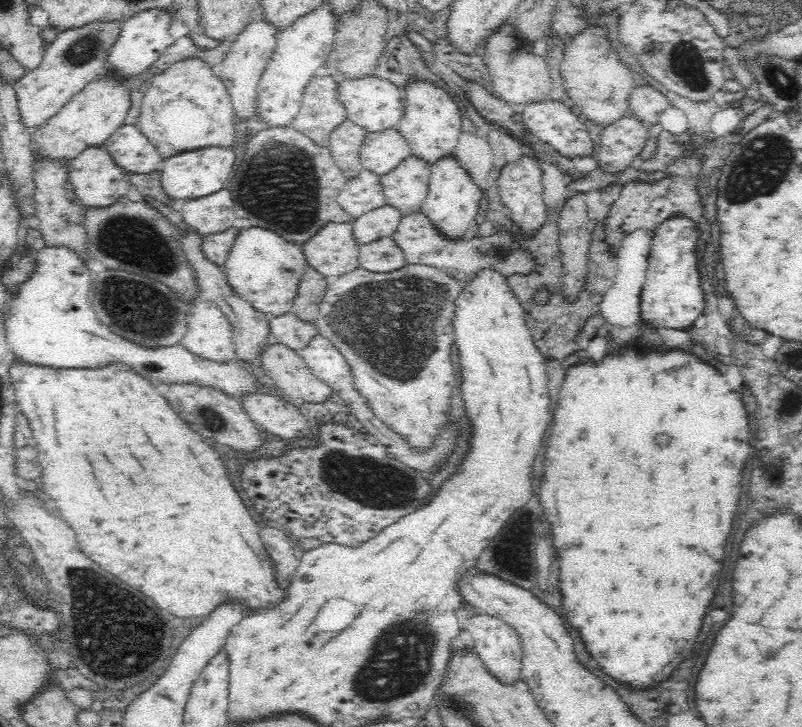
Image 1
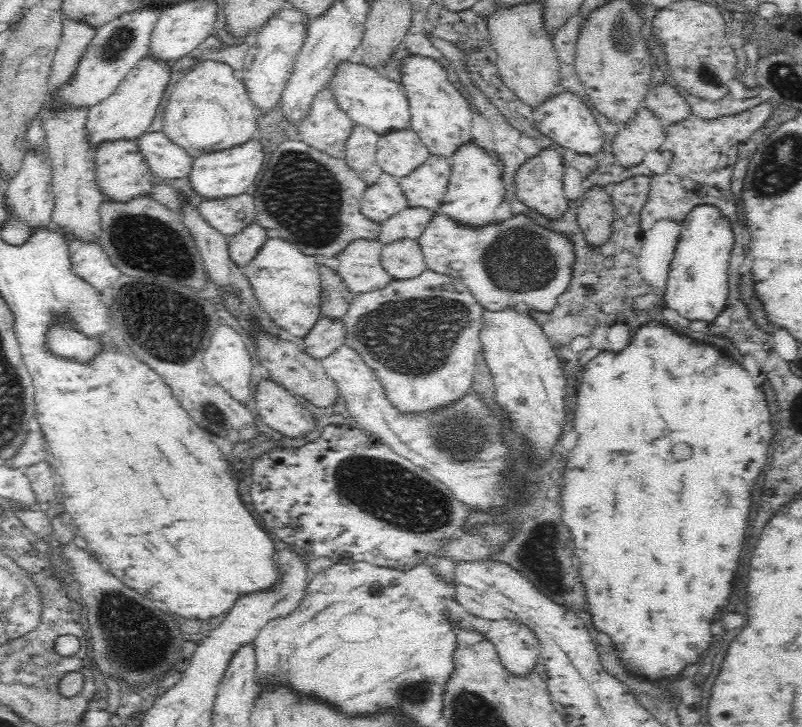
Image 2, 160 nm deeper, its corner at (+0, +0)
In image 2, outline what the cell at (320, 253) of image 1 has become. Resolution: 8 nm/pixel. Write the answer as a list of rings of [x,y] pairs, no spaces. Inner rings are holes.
[[[356,237],[333,257],[336,268],[333,271],[350,291],[371,291],[383,287],[391,278],[380,266],[380,250],[384,243],[368,238]]]

